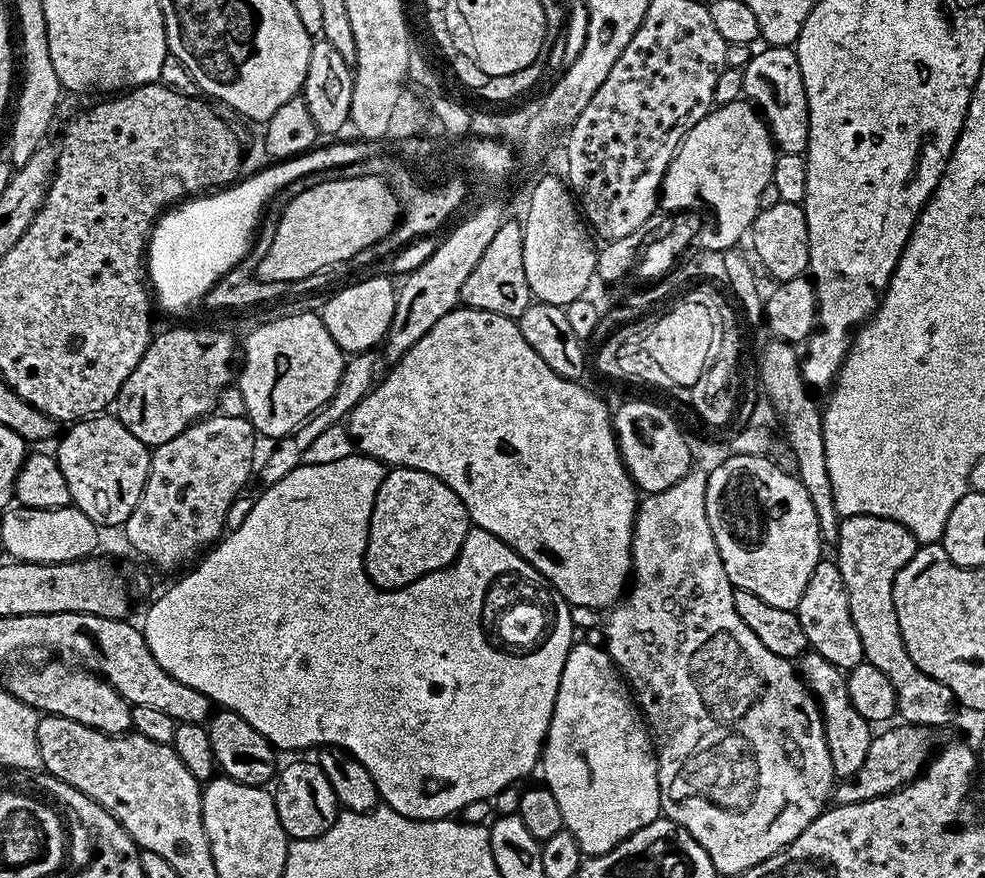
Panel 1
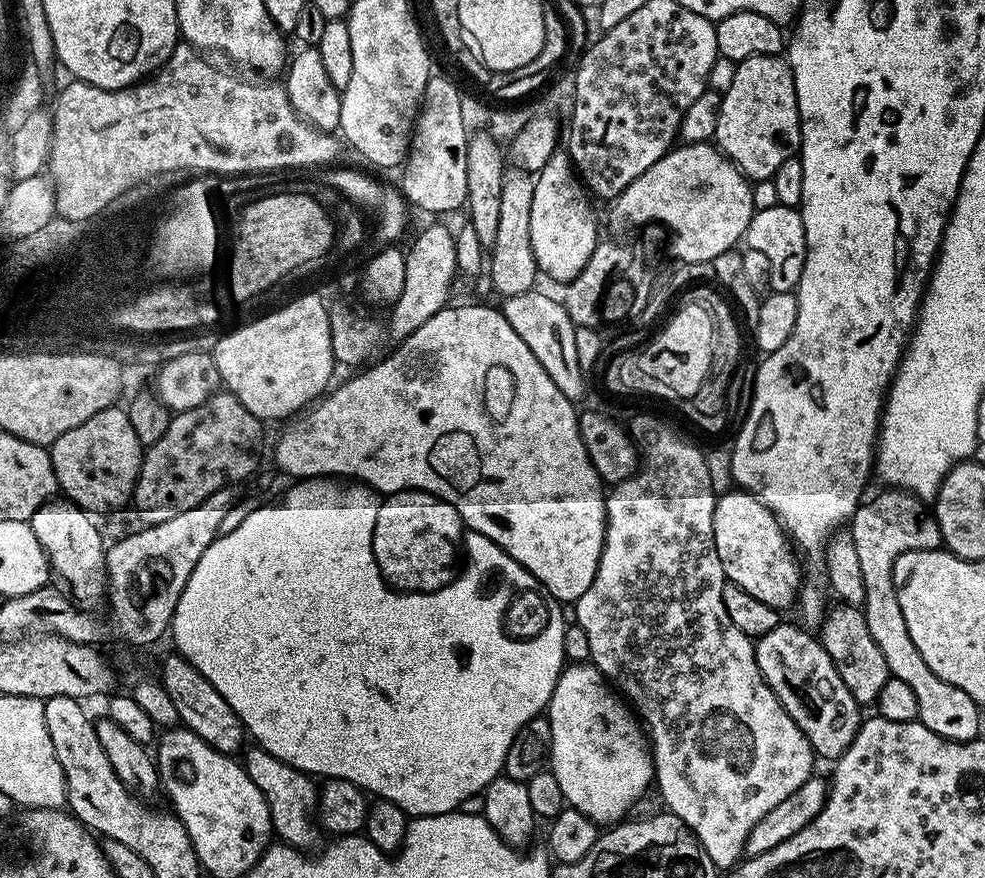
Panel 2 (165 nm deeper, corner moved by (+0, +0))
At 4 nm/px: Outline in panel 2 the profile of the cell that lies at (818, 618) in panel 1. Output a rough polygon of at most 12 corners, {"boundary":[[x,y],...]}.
{"boundary":[[833,603],[818,639],[861,706],[890,673],[863,611]]}

